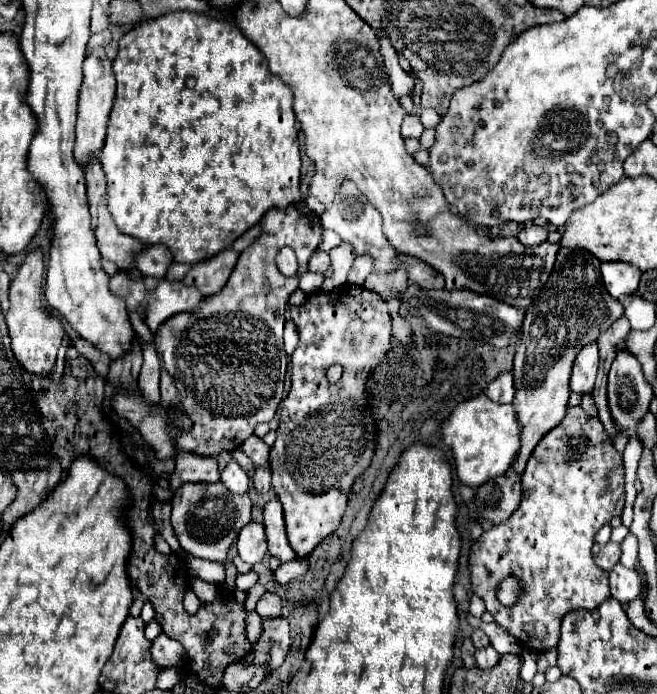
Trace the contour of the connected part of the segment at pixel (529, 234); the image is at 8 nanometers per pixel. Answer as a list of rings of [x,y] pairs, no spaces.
[[[524,226],[520,232],[518,232],[518,240],[524,244],[524,246],[534,246],[534,244],[542,244],[548,236],[548,230],[544,226]]]

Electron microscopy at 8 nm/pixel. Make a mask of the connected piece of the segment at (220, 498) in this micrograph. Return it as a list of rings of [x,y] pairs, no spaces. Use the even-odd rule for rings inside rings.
[[[188,482],[188,484],[182,484],[182,488],[178,488],[172,496],[172,526],[180,546],[192,556],[222,562],[226,568],[226,584],[234,590],[238,590],[234,584],[238,570],[234,564],[226,562],[226,556],[238,532],[252,520],[250,512],[252,512],[250,498],[234,496],[230,490],[224,488],[222,482],[216,482],[216,484]]]

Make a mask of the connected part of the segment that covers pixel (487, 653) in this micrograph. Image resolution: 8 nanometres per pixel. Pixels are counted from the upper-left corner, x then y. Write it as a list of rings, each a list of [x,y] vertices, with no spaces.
[[[488,646],[488,648],[480,648],[480,650],[476,650],[474,660],[476,660],[478,668],[492,668],[494,664],[498,664],[500,654],[498,654],[492,646]]]

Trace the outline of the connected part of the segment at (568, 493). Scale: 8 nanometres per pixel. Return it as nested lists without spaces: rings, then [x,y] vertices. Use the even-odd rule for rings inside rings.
[[[580,406],[568,408],[562,424],[552,428],[534,448],[524,476],[522,476],[522,502],[518,510],[502,524],[492,526],[472,546],[470,554],[470,580],[472,592],[486,602],[486,610],[494,616],[496,624],[504,626],[520,644],[544,652],[558,646],[560,622],[572,610],[592,610],[610,598],[608,574],[602,572],[592,560],[592,544],[596,532],[624,510],[624,466],[622,454],[616,452],[608,434],[598,418],[590,418]],[[514,576],[522,592],[512,606],[496,602],[498,584]]]

